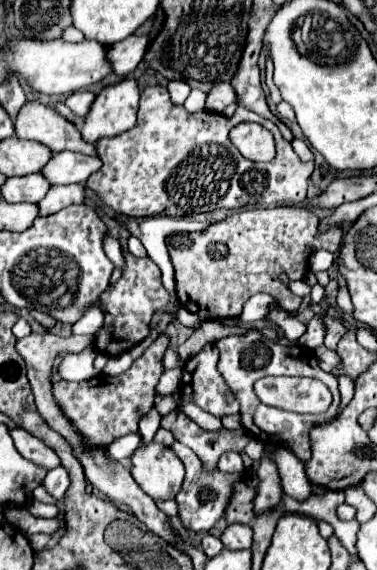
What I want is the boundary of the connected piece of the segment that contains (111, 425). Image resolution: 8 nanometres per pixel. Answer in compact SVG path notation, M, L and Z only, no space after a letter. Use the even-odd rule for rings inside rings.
M160 334L140 358L134 360L130 370L126 370L120 376L108 376L108 374L98 374L90 380L84 382L58 382L54 380L54 398L64 410L68 418L72 418L74 426L96 446L106 448L112 440L134 434L138 432L138 422L148 410L152 408L152 396L154 388L164 374L164 352L170 344L168 334Z

